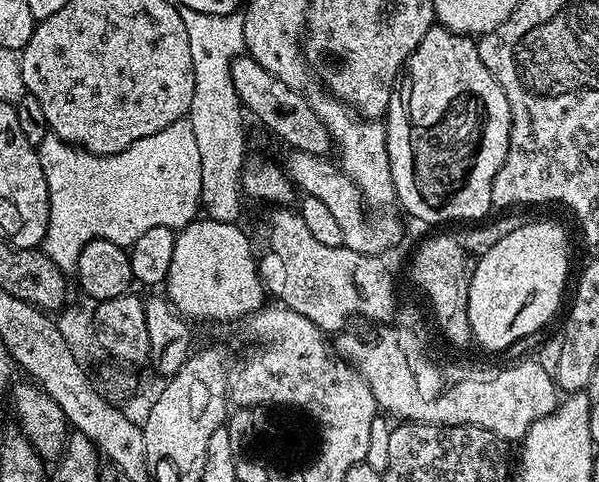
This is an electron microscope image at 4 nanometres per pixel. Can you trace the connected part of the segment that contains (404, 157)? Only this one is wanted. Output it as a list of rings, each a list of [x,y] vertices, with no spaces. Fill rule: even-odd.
[[[434,24],[427,35],[423,35],[419,47],[415,47],[413,54],[405,60],[383,124],[398,206],[402,205],[415,220],[433,225],[429,227],[445,227],[450,223],[477,223],[490,216],[493,209],[491,187],[495,183],[499,167],[503,167],[503,159],[507,159],[511,107],[495,75],[491,75],[491,71],[483,67],[477,41],[472,36],[453,33],[450,29]]]

